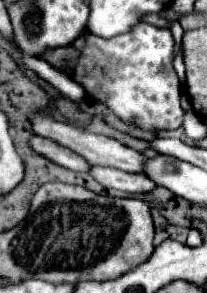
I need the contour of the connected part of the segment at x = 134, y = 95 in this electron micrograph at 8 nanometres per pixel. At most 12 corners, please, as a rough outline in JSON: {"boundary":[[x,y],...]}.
{"boundary":[[87,27],[43,61],[141,131],[183,125],[169,29]]}

